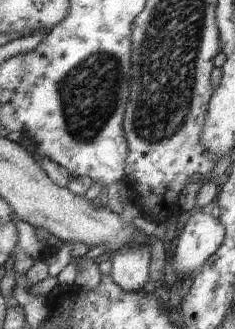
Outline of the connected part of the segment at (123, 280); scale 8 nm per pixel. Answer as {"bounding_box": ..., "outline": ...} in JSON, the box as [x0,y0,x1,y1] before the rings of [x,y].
{"bounding_box":[111,244,150,292],"outline":[[[149,244],[129,245],[112,255],[111,275],[126,292],[142,291],[150,280]]]}

